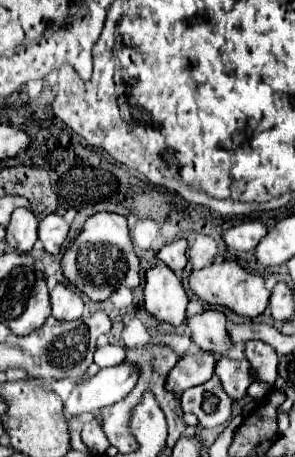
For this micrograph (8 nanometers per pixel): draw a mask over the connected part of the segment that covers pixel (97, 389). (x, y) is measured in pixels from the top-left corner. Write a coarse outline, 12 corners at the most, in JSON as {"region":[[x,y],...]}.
{"region":[[130,364],[102,368],[64,402],[70,416],[122,400],[136,384]]}

